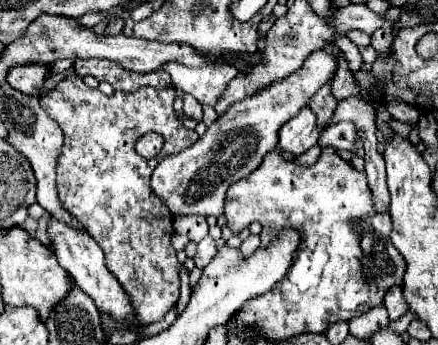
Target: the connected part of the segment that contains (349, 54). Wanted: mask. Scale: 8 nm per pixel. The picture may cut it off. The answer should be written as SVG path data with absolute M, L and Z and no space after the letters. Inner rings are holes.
M338 36L335 45L346 55L352 73L361 69L363 59L359 48L346 36Z

